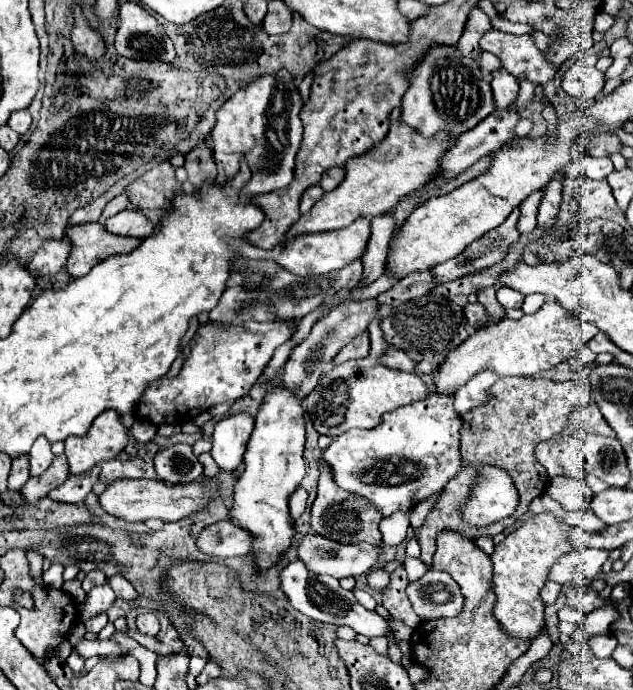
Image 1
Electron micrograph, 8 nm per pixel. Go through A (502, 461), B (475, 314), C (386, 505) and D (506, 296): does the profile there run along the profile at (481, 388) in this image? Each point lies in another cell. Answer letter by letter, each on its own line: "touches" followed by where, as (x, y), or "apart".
A: touches (485, 404)
B: apart
C: touches (454, 408)
D: apart

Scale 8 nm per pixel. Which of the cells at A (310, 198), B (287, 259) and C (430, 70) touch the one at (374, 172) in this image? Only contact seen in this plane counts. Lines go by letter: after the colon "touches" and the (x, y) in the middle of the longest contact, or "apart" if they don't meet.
A: touches (315, 204)
B: touches (329, 230)
C: touches (423, 136)

